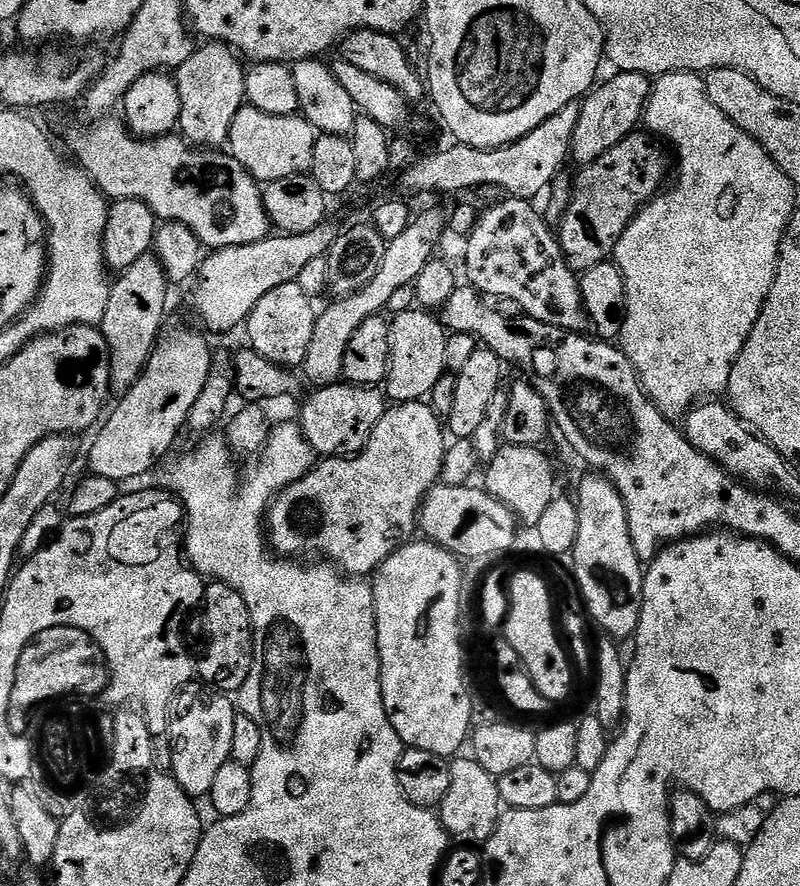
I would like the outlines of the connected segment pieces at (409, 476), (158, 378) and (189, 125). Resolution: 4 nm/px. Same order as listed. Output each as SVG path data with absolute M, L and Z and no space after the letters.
M411 400L408 404L397 403L395 406L389 407L385 411L383 418L378 422L378 426L374 426L368 443L365 444L361 452L347 458L321 459L313 467L312 471L306 473L298 482L286 486L273 499L266 513L266 536L270 541L271 551L284 558L312 558L315 557L312 556L315 552L325 552L329 556L325 557L335 567L339 568L341 572L353 578L371 577L379 569L380 564L386 562L386 558L390 558L390 554L394 554L398 548L401 548L403 544L409 543L417 535L420 505L423 503L427 492L435 487L440 479L440 471L442 470L442 462L444 461L444 449L446 447L444 436L446 438L445 425L431 403L424 400Z
M176 324L173 328L168 326L161 331L160 338L156 341L156 348L152 351L152 357L146 362L138 382L134 382L131 390L119 397L120 405L113 412L111 409L107 413L103 421L104 429L102 424L95 433L96 441L88 452L88 464L92 467L89 468L91 475L110 478L117 482L132 480L135 476L144 476L175 446L180 431L185 431L194 402L198 402L198 394L202 394L206 386L206 378L210 378L210 362L214 348L213 345L208 345L209 337L201 332L196 328L187 328L184 324Z
M204 42L201 45L201 48L199 45L193 50L190 58L186 58L186 62L182 62L182 66L174 72L180 99L178 132L189 144L195 144L198 148L219 149L228 143L234 114L238 114L238 110L246 104L246 68L241 57L228 45L219 42Z

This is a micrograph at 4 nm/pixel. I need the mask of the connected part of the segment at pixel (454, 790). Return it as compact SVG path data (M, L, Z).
M453 759L451 765L450 790L446 790L446 798L438 809L440 823L453 841L460 840L456 842L464 846L482 846L494 834L496 823L502 815L497 777L486 774L476 760Z

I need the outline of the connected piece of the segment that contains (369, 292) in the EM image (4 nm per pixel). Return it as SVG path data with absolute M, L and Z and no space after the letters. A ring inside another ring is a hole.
M432 208L429 212L424 212L413 219L410 226L406 226L403 234L398 234L398 238L389 240L386 243L386 254L382 254L382 266L378 266L378 274L374 274L374 278L370 278L370 282L366 282L364 288L358 289L357 292L349 292L341 295L341 300L336 300L328 309L321 311L316 317L316 325L314 326L314 335L310 337L310 350L306 350L306 358L302 365L302 376L305 381L308 380L312 386L316 388L324 388L328 384L335 384L344 375L344 359L346 358L346 350L350 346L350 338L354 338L354 330L358 330L358 326L362 326L362 322L366 322L366 318L381 315L387 309L390 297L393 296L401 286L407 284L415 284L418 274L422 274L422 270L426 270L426 266L434 259L432 247L446 236L446 216L438 209Z

